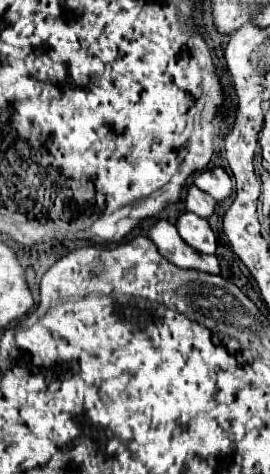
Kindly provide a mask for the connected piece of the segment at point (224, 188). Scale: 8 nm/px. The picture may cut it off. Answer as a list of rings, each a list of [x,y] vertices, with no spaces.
[[[214,167],[214,169],[204,169],[196,173],[194,185],[208,195],[212,195],[216,201],[224,201],[232,193],[232,179],[226,173],[224,167]]]

